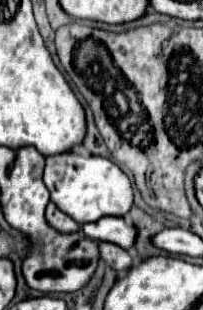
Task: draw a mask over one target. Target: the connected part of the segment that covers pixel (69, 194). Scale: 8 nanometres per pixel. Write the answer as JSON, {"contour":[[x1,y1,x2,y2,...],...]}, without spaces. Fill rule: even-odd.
{"contour":[[75,152,47,156,45,186,51,192,51,202,79,224,95,222,103,216,125,216,133,206,133,190,127,174,101,156,83,158]]}

